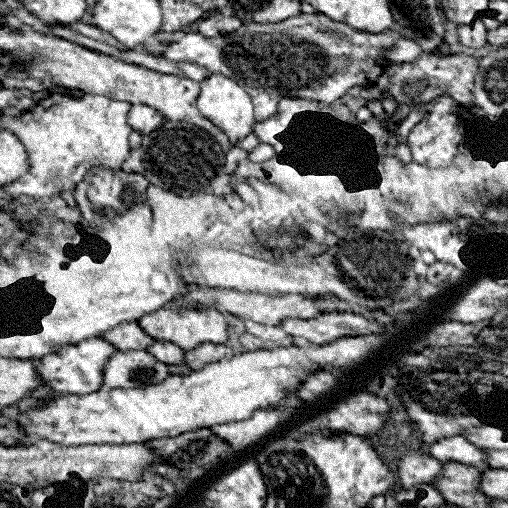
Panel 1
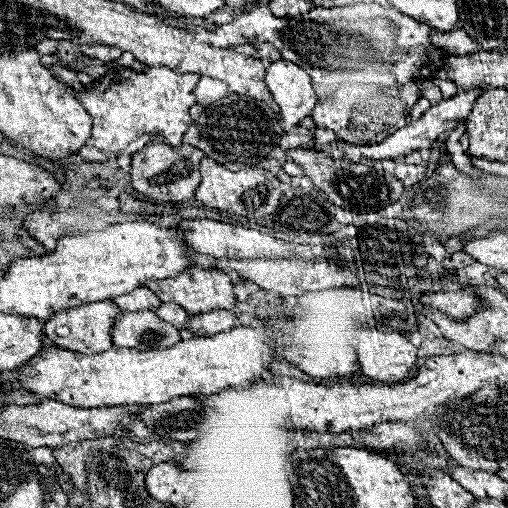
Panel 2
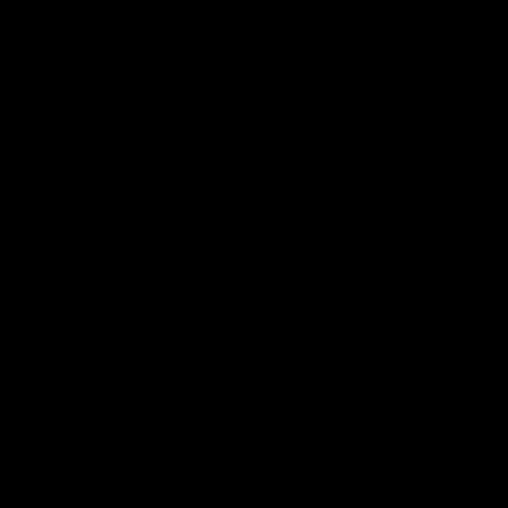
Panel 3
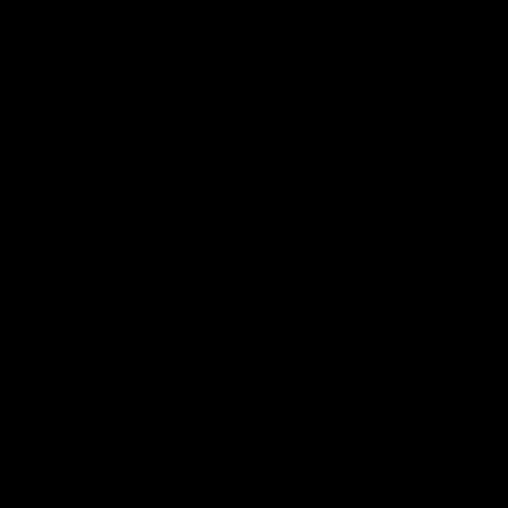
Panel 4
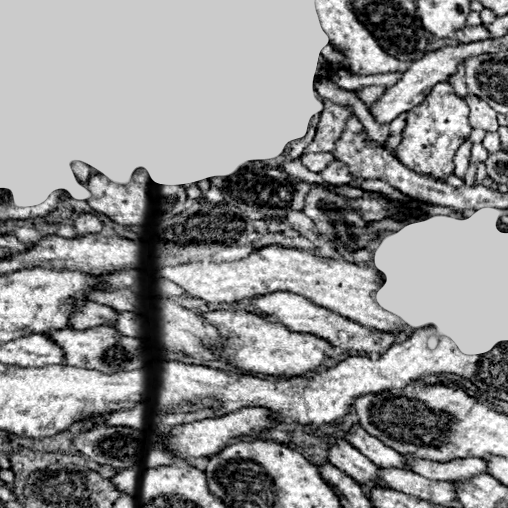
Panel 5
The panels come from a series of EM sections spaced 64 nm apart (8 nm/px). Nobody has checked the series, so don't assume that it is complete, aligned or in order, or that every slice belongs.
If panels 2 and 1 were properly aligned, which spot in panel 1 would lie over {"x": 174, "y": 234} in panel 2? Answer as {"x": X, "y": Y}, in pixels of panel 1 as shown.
{"x": 146, "y": 261}

